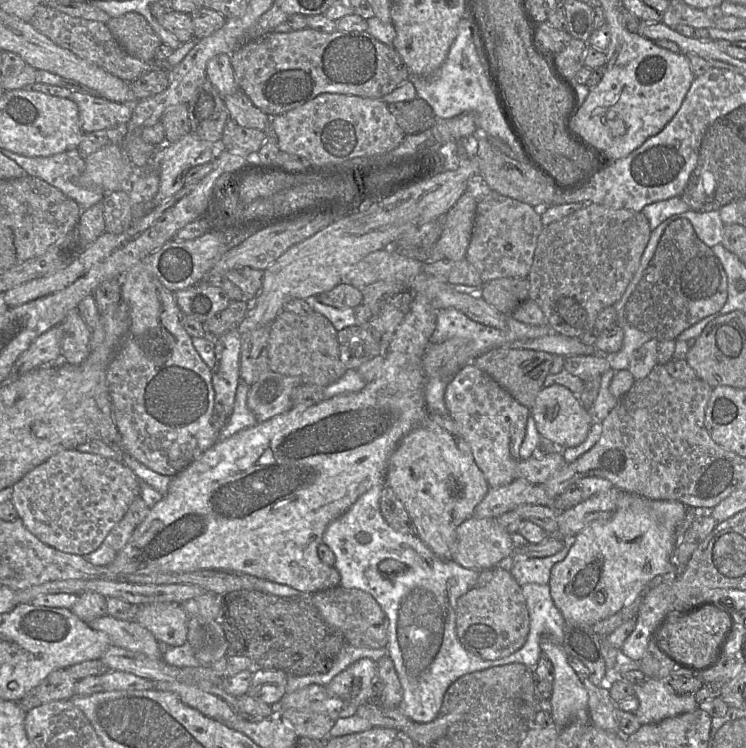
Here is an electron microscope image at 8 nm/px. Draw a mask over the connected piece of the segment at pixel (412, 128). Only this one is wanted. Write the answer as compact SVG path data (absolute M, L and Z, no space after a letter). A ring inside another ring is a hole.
M419 97L411 101L390 103L387 107L406 135L431 129L436 122L431 106Z

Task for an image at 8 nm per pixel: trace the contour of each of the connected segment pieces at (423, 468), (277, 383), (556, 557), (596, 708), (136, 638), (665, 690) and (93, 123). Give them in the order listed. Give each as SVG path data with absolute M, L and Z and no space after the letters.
M429 415L422 424L415 427L400 441L390 456L385 486L392 488L404 505L415 526L416 536L443 559L451 559L457 527L472 517L474 509L490 489L484 474L474 461L468 443L460 434L450 433Z
M268 370L250 385L247 406L255 415L257 423L289 411L292 408L292 392L302 384L298 377Z
M562 539L564 547L558 553L543 558L518 558L511 569L511 575L522 587L527 583L548 584L552 567L565 559L573 539Z
M580 676L588 693L588 714L594 726L610 732L621 730L615 719L616 703L612 700L608 685L594 685L587 676Z
M105 615L88 623L89 627L106 633L112 646L143 653L160 659L162 652L153 634L136 620L119 620Z
M646 678L634 685L634 695L639 701L634 714L642 725L658 723L694 711L699 706L694 694L677 693L668 680Z
M73 92L71 100L78 105L84 133L127 124L133 114L133 105L116 103L98 95Z

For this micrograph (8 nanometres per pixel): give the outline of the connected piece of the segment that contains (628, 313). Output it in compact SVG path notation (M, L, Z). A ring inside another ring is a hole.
M686 218L672 221L664 230L654 256L625 305L625 317L630 325L659 342L676 340L689 327L717 313L727 301L727 275L712 248L697 236Z

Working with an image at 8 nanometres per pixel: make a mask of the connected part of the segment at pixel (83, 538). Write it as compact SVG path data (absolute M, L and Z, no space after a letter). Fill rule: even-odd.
M71 449L61 451L51 456L45 462L36 466L34 469L24 475L12 486L12 496L10 501L13 503L17 511L18 519L20 519L26 528L40 541L59 551L85 556L98 549L110 530L123 518L132 501L138 495L140 495L140 483L141 482L137 476L124 463L97 454L82 452L77 449Z

